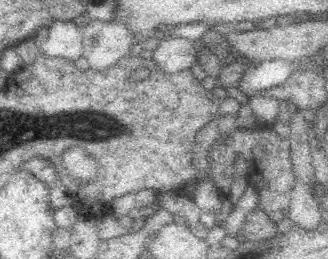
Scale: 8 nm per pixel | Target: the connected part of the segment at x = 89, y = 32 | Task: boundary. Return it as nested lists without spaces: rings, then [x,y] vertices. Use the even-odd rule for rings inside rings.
[[[92,20],[81,30],[85,48],[81,56],[96,70],[117,66],[117,61],[138,43],[138,34],[124,23],[110,22],[108,25],[108,22]]]

